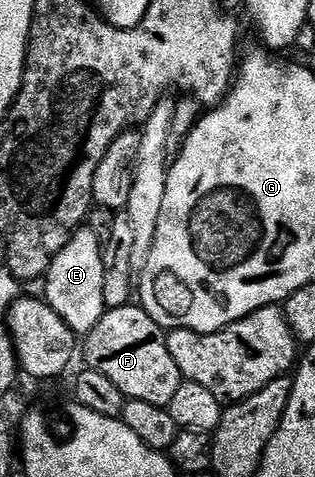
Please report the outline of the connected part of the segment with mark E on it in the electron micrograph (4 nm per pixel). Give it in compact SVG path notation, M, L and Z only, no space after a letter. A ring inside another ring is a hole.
M81 228L54 256L43 283L46 303L66 322L77 336L87 336L102 320L106 309L102 296L102 272L104 271L104 248L98 236L87 228Z

